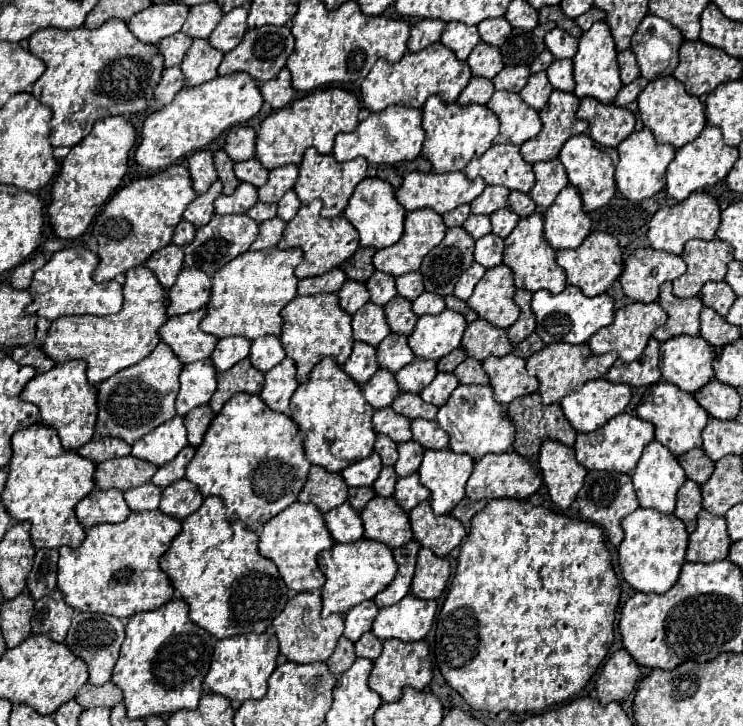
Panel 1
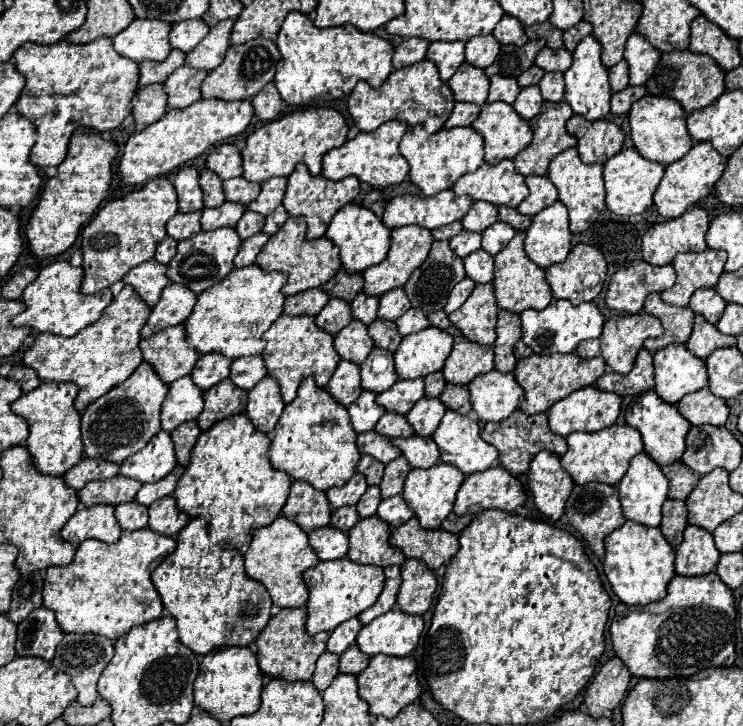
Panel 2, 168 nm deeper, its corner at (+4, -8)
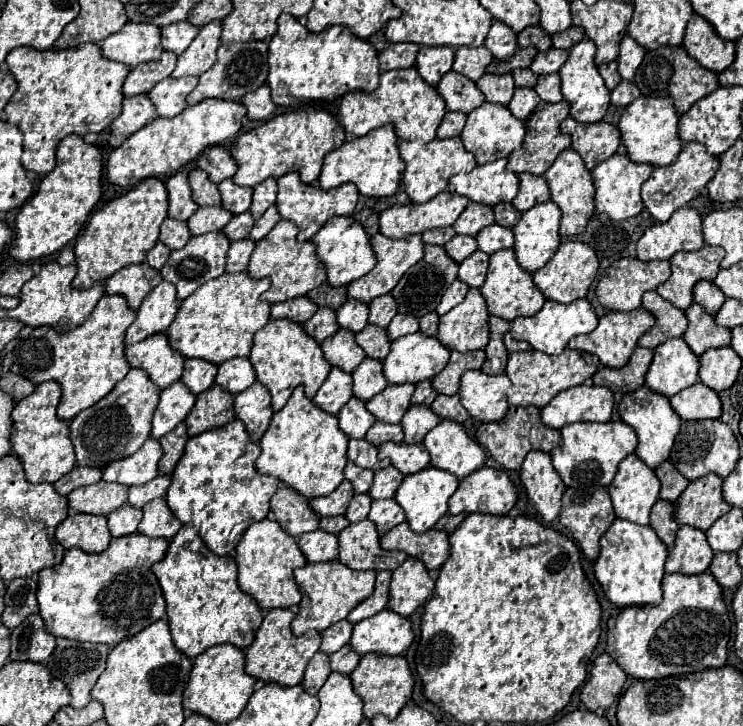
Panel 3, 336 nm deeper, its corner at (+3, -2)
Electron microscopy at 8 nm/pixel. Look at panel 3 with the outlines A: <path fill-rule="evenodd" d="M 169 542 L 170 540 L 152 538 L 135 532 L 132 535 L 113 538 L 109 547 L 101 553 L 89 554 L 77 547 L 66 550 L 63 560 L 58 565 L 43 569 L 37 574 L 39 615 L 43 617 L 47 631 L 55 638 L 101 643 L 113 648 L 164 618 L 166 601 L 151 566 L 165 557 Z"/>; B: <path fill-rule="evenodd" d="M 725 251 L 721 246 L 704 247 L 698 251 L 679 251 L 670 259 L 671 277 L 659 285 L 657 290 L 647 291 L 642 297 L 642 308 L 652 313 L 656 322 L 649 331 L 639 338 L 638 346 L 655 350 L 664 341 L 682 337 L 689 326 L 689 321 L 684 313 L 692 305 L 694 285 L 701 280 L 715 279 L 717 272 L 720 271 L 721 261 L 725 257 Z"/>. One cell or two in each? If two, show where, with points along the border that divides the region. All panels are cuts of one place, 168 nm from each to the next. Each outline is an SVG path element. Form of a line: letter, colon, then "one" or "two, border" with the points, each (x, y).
A: one
B: two, border (655, 290), (667, 300), (683, 309)

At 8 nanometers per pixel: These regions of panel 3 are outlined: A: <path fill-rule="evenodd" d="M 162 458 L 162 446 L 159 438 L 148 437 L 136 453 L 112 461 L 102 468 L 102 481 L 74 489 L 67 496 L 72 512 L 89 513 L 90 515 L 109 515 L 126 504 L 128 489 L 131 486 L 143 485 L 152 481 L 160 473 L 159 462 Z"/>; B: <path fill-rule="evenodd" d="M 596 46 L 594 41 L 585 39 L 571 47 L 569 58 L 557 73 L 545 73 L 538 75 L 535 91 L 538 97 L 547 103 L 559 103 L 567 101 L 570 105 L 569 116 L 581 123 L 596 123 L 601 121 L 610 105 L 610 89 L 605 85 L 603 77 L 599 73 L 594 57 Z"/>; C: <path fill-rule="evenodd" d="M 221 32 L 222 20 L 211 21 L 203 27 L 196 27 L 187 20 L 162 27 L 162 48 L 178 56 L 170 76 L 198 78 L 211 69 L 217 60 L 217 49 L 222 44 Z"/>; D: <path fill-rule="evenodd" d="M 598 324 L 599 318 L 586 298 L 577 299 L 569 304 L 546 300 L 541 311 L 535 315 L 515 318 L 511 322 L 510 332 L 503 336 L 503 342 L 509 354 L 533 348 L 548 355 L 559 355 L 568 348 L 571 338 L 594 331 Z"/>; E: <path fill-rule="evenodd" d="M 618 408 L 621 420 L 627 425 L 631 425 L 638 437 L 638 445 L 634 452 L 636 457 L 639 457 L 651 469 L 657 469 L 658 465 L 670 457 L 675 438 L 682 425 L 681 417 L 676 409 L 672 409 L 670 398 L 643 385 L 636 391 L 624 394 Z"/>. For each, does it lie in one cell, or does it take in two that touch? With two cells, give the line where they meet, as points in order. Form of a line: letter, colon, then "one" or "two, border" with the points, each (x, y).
A: two, border (102, 480), (125, 484), (128, 487)
B: two, border (558, 72), (560, 86), (563, 99)
C: two, border (200, 27), (192, 41), (178, 56)
D: two, border (510, 331), (514, 338), (525, 340), (531, 348)
E: one

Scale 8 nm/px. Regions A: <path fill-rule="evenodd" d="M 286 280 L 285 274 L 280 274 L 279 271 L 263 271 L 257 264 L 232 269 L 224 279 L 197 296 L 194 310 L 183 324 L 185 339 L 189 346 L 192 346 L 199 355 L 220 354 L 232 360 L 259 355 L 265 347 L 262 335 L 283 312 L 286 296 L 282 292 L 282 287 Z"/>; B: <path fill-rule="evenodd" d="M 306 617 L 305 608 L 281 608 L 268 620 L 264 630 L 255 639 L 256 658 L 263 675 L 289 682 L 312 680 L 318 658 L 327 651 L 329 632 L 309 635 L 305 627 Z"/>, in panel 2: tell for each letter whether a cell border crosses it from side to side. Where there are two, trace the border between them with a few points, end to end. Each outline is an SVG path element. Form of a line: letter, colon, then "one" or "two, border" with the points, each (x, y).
A: one
B: one

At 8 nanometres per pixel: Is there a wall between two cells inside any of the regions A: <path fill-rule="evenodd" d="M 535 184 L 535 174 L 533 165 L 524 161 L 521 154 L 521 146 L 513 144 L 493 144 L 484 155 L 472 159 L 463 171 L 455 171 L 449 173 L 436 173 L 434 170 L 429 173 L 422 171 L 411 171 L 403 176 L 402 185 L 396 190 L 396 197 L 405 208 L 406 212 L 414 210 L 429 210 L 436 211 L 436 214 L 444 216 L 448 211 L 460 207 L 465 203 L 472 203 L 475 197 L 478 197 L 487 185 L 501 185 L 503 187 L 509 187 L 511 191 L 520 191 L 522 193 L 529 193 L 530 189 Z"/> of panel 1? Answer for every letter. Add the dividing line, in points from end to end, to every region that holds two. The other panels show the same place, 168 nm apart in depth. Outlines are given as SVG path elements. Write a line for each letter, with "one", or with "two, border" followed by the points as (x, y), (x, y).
A: two, border (463, 171), (469, 178), (480, 177), (487, 184)

